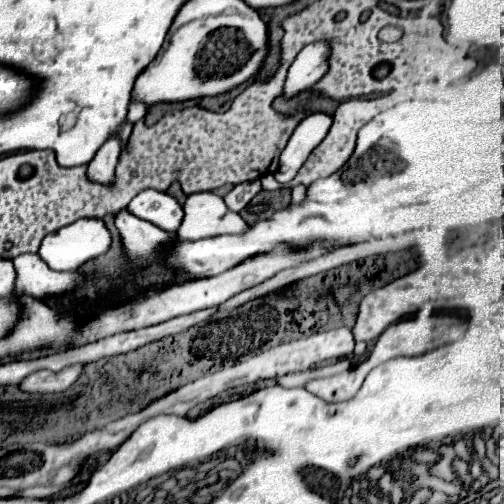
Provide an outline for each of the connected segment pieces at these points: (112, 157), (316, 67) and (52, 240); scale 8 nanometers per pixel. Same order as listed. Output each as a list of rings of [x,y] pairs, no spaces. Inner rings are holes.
[[[110,136],[102,148],[96,152],[96,156],[92,158],[92,162],[88,164],[88,178],[94,182],[112,182],[112,176],[115,174],[116,162],[120,156],[120,146],[122,142],[118,140],[118,136]]]
[[[314,42],[296,56],[288,70],[284,98],[292,98],[318,82],[328,70],[328,42]]]
[[[76,220],[48,234],[38,254],[52,270],[74,270],[108,250],[108,230],[102,220]]]

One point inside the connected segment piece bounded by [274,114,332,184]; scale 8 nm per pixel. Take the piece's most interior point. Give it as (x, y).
(311, 131)

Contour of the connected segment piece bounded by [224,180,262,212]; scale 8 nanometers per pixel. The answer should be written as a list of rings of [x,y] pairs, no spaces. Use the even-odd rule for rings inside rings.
[[[260,180],[238,184],[238,186],[234,186],[234,188],[224,196],[224,202],[226,202],[226,206],[228,206],[230,210],[240,212],[240,210],[244,210],[244,208],[250,204],[250,200],[258,194],[258,190],[262,190]]]

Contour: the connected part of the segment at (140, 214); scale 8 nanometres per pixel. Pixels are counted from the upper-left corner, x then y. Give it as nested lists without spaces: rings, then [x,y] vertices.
[[[156,190],[140,192],[130,202],[128,210],[138,218],[152,222],[154,226],[166,232],[178,232],[184,220],[182,206],[172,196],[164,192],[156,192]]]

